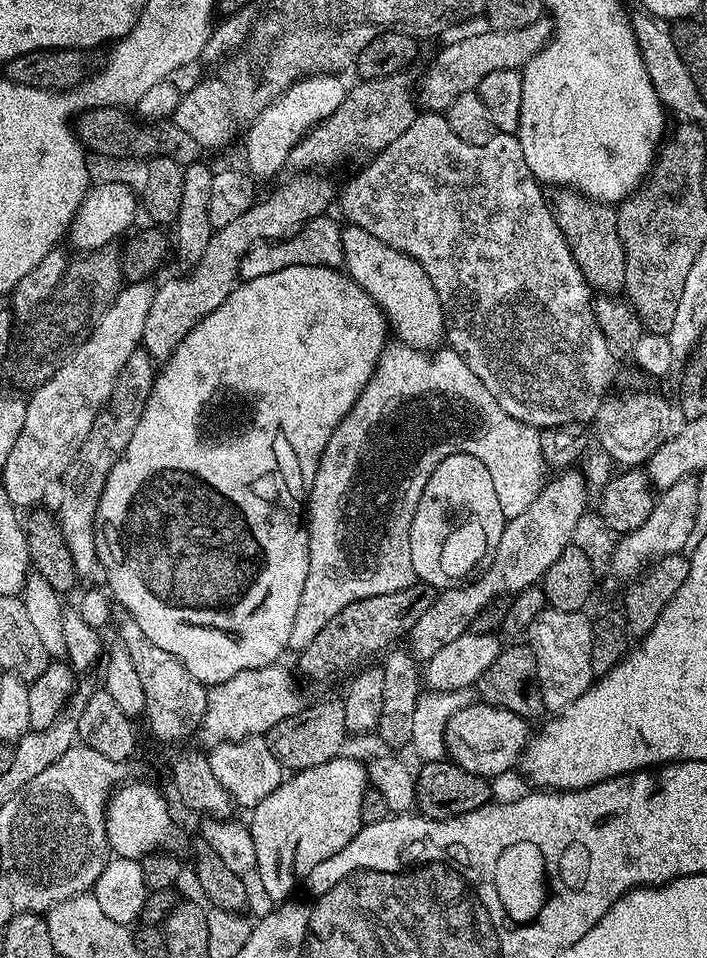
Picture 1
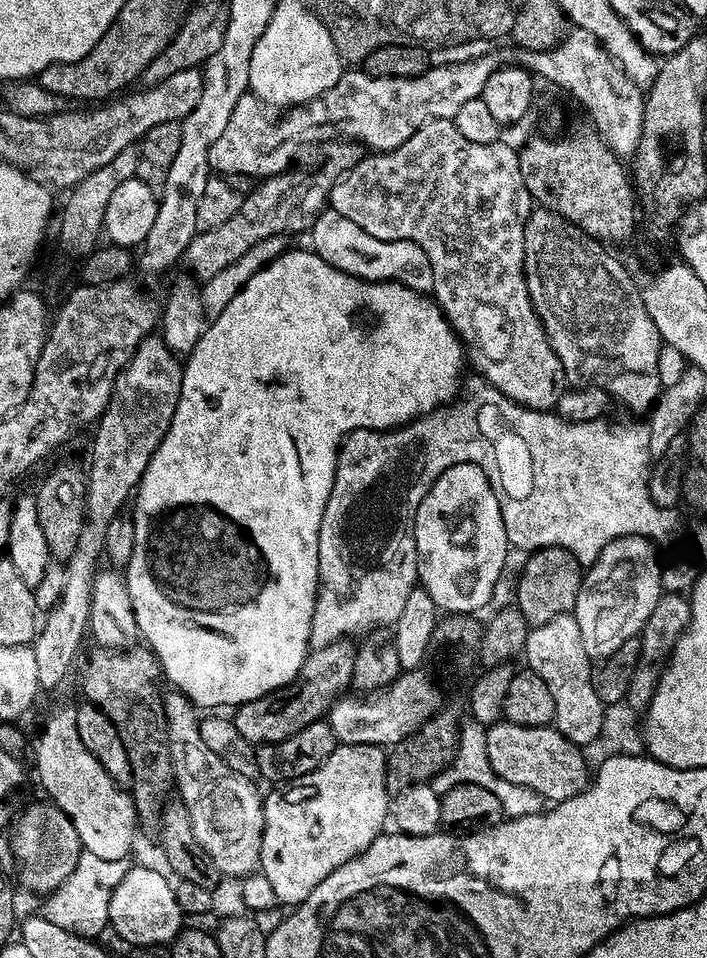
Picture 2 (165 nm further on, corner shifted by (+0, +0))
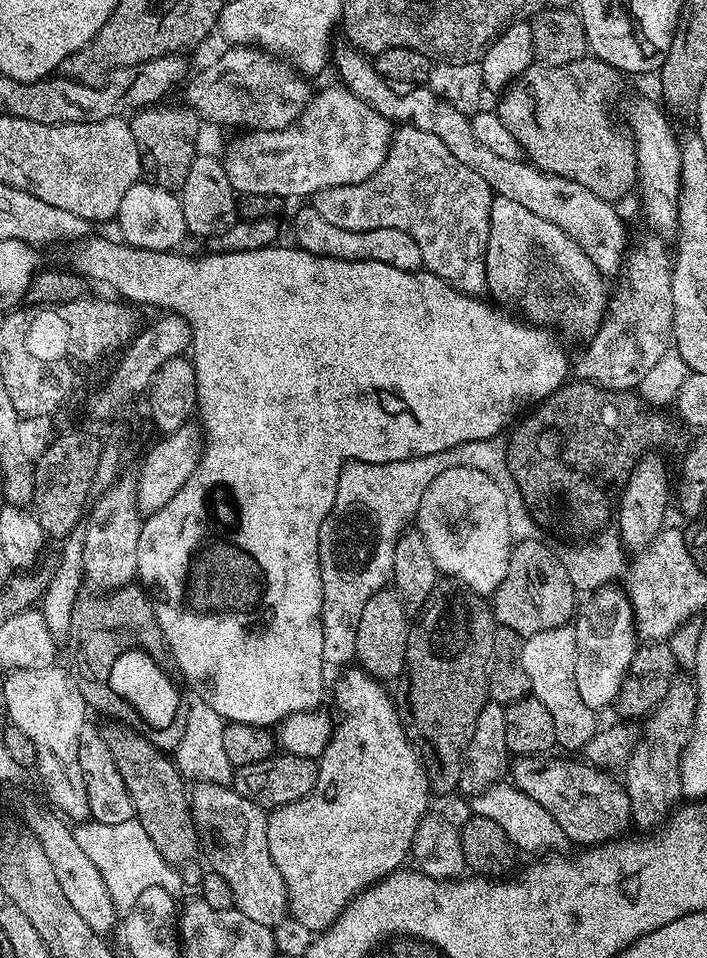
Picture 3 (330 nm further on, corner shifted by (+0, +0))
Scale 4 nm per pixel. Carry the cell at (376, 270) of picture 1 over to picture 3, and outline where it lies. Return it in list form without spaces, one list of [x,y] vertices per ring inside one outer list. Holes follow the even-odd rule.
[[[304,206],[296,212],[292,220],[292,228],[296,231],[295,243],[315,256],[338,258],[339,260],[373,260],[386,262],[386,266],[394,266],[407,272],[417,271],[422,265],[422,250],[418,250],[418,242],[406,234],[406,230],[397,228],[379,228],[378,230],[342,230],[342,226],[333,226],[326,222],[318,210]]]

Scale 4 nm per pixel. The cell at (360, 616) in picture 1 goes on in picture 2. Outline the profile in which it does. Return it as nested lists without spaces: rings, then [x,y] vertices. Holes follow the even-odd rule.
[[[341,642],[309,651],[302,670],[292,684],[239,705],[235,709],[236,716],[234,715],[238,734],[242,734],[242,738],[246,738],[246,742],[253,746],[277,744],[290,738],[290,734],[298,734],[298,730],[306,730],[306,726],[321,719],[332,702],[345,691],[343,688],[347,689],[352,683],[356,648],[348,644],[351,643]]]

